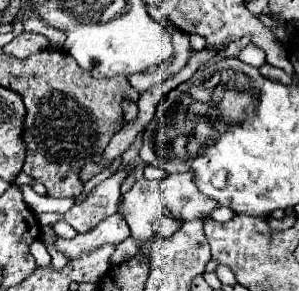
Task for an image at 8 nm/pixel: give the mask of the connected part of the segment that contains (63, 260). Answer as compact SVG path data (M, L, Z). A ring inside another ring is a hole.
M52 242L45 243L45 245L48 250L48 253L52 258L52 264L51 264L52 267L55 268L56 270L62 269L68 262L66 256L61 252L59 252L58 250L56 250L57 248L54 246L54 244L52 244Z

